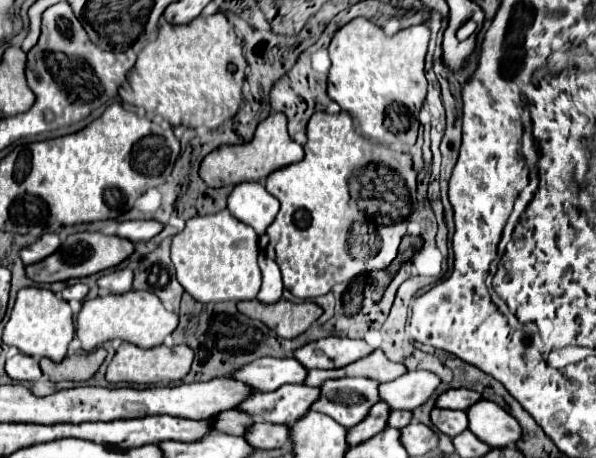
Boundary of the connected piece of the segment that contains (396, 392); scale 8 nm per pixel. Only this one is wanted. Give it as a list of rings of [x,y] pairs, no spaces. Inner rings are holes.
[[[408,371],[406,375],[382,383],[382,399],[390,403],[392,409],[416,409],[424,405],[430,395],[440,387],[440,377],[432,371]]]

